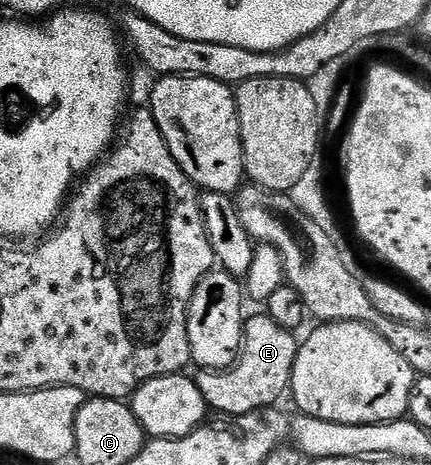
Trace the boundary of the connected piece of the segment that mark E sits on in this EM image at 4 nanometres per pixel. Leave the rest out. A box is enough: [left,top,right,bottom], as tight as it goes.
[195,312,300,418]

